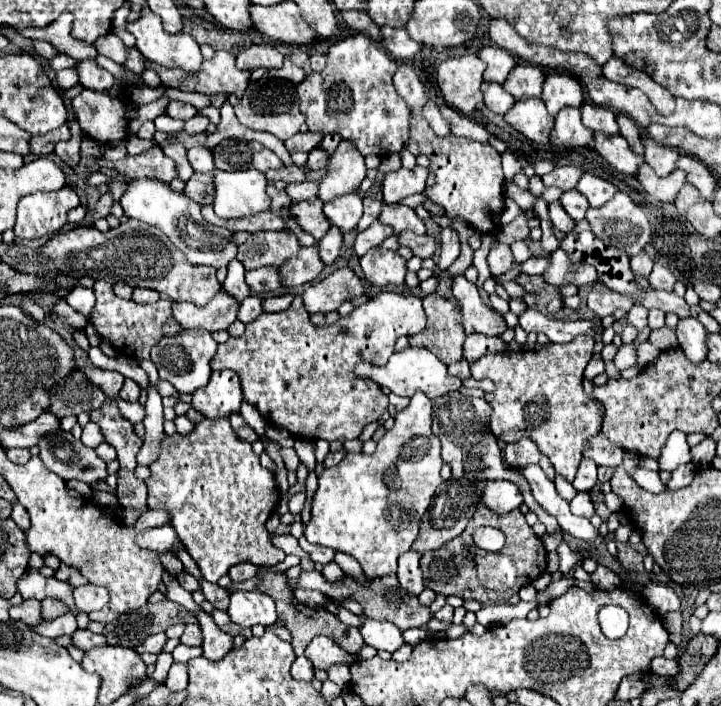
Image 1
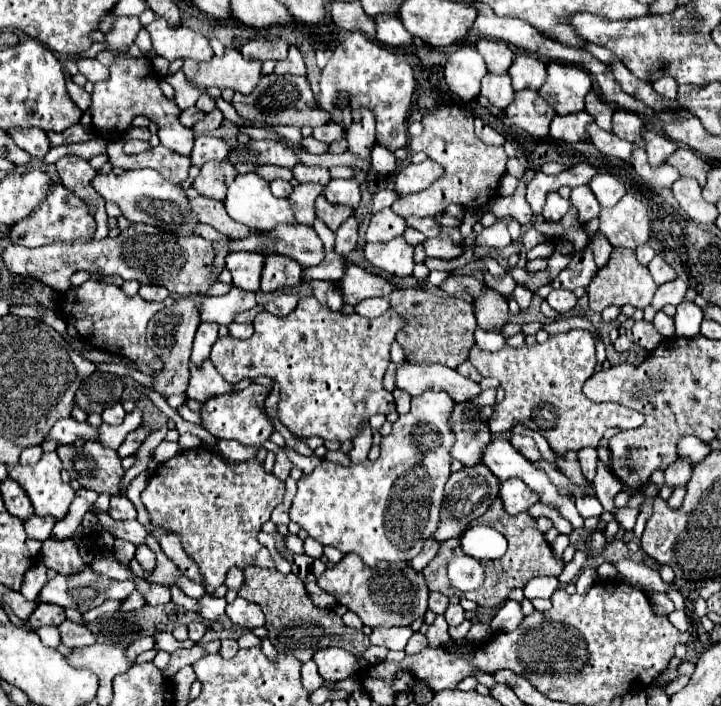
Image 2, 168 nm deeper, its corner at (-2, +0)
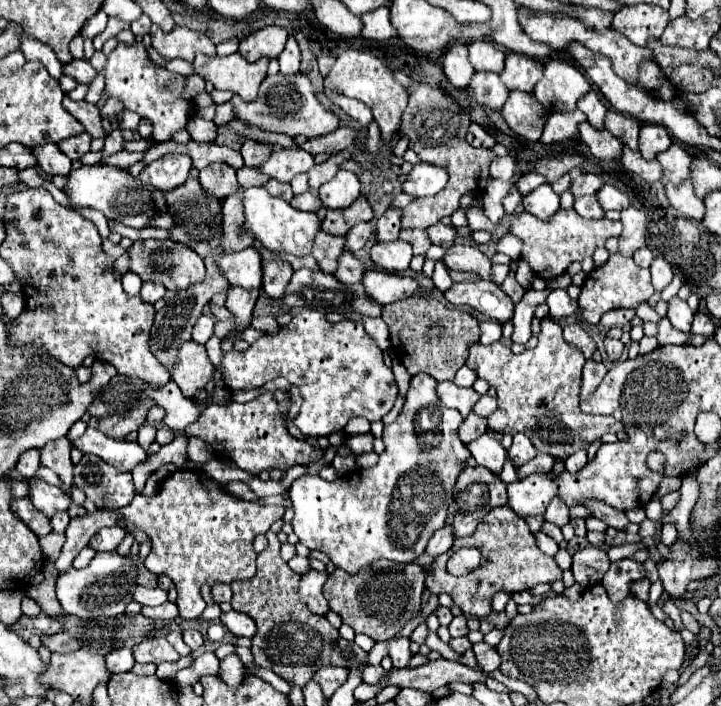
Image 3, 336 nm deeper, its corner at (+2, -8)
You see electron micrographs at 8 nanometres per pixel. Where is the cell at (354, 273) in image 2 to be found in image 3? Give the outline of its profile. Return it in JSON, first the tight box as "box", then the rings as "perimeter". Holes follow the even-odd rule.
{"box":[362,270,418,306],"perimeter":[[[368,270],[368,272],[364,272],[362,286],[364,286],[368,298],[372,298],[380,306],[386,306],[394,300],[402,300],[402,298],[412,296],[418,288],[418,282],[410,276]]]}

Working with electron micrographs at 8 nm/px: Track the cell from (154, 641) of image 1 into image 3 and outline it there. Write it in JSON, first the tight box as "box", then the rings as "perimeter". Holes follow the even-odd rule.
{"box":[106,648,136,672],"perimeter":[[[120,648],[106,656],[106,668],[110,672],[128,672],[128,670],[132,670],[134,662],[136,660],[132,654],[132,648]]]}

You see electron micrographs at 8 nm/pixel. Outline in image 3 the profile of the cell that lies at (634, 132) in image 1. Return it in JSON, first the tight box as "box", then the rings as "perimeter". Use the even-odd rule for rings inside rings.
{"box":[606,110,640,150],"perimeter":[[[608,110],[606,114],[606,130],[612,132],[624,146],[638,150],[638,134],[640,134],[640,122],[632,116],[624,116],[620,112]]]}

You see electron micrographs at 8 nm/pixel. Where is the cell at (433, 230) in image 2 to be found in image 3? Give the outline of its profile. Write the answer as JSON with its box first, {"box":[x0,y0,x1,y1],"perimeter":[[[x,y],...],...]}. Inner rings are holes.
{"box":[426,222,456,248],"perimeter":[[[442,222],[426,228],[426,232],[428,232],[430,242],[432,242],[432,244],[438,244],[438,246],[442,246],[442,248],[452,246],[454,240],[456,240],[456,230],[454,230],[454,226],[444,226]]]}

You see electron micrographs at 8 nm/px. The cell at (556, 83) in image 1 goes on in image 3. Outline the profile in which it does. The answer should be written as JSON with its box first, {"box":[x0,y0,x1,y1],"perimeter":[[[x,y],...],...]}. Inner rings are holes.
{"box":[534,58,588,112],"perimeter":[[[552,58],[544,68],[542,80],[534,88],[534,96],[548,112],[570,112],[588,92],[588,78],[566,58]]]}

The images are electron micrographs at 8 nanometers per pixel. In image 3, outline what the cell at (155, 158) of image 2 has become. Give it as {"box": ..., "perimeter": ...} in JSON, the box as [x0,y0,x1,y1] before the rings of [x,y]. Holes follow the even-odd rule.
{"box":[138,154,192,192],"perimeter":[[[166,154],[156,162],[148,164],[138,178],[142,180],[142,184],[150,184],[160,192],[168,192],[174,190],[176,186],[182,186],[184,180],[188,180],[190,168],[192,168],[192,160],[188,156]]]}

